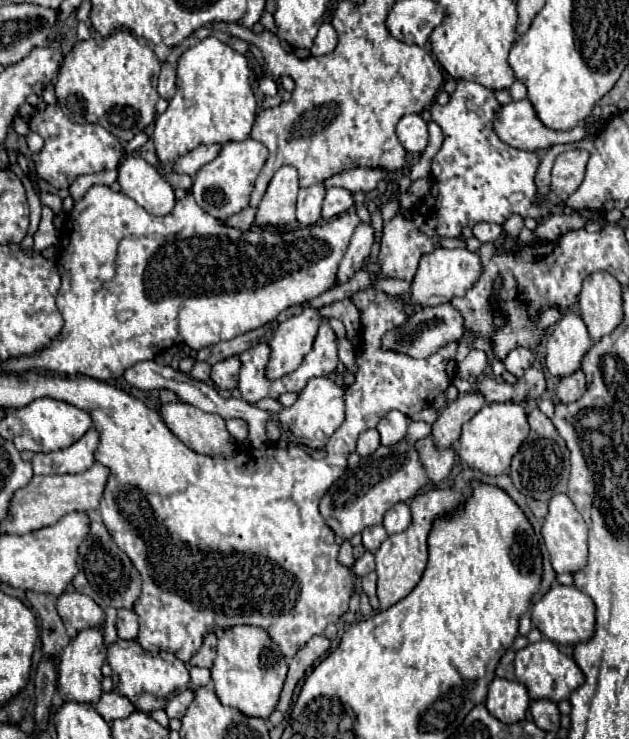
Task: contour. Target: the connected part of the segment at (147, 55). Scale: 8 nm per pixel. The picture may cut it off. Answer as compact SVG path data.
M116 31L116 33L112 33L110 37L96 37L96 35L94 35L94 37L90 37L88 41L78 41L78 43L72 47L72 51L64 57L64 63L62 63L62 67L60 67L58 81L56 81L56 99L58 99L60 109L66 113L66 117L68 117L70 121L74 121L74 123L100 123L106 131L110 131L110 133L116 135L122 143L126 143L126 141L130 141L134 135L138 135L140 131L144 131L144 129L156 119L156 101L160 98L156 85L160 68L161 63L158 61L158 57L156 57L156 53L152 51L152 47L140 45L140 41L138 41L134 35L130 35L130 33L126 33L126 31Z

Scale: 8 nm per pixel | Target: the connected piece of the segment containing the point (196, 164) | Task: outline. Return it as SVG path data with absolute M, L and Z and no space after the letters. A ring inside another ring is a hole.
M200 145L200 147L192 149L190 153L178 157L178 159L174 161L174 171L176 171L176 173L186 173L186 175L194 177L196 171L198 171L204 163L212 161L212 159L218 155L218 151L220 151L220 145Z

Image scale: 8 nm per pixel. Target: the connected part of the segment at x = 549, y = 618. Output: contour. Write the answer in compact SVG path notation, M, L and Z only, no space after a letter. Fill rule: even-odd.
M554 583L552 589L532 605L532 625L542 631L542 635L558 645L578 645L588 641L594 635L594 603L586 593L582 593L576 587L566 587L560 583Z

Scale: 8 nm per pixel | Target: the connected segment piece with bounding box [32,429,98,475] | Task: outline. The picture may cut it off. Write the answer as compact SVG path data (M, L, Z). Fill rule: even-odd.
M94 429L86 431L86 435L74 445L50 451L36 453L32 459L34 475L62 475L62 473L82 473L94 465L94 451L98 447L98 433Z

